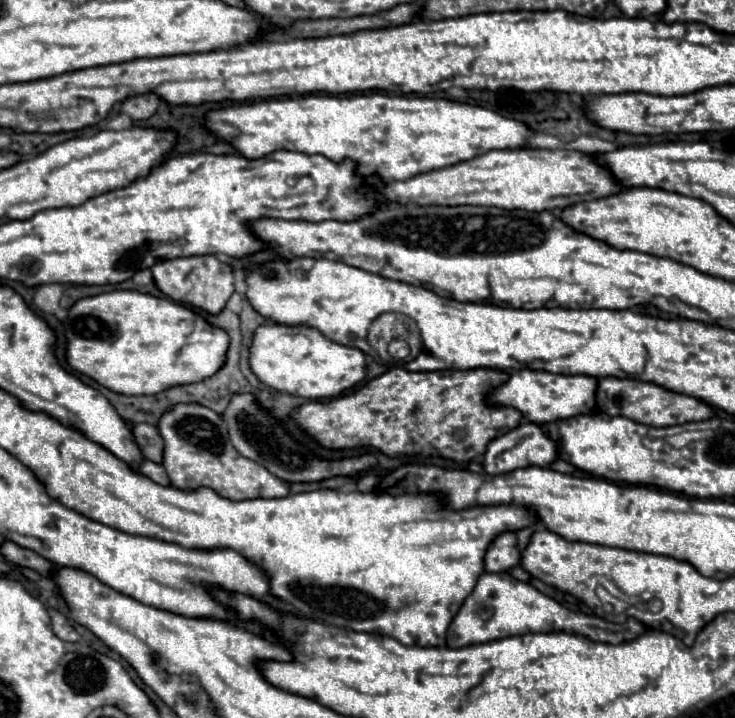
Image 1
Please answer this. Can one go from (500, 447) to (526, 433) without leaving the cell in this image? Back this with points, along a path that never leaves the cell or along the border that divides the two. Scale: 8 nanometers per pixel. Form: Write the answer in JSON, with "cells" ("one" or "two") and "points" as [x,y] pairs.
{"cells":"one","points":[[512,441]]}

